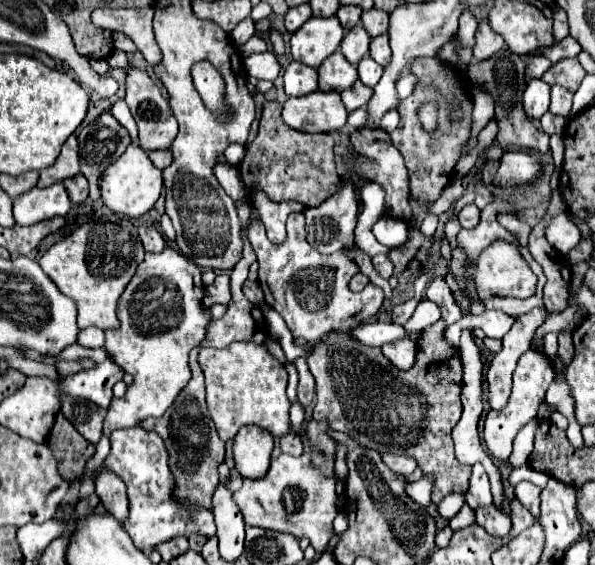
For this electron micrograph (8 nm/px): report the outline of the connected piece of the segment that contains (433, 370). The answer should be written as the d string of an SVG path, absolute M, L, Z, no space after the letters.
M438 320L424 330L416 364L408 372L392 366L380 348L364 346L350 332L340 330L334 330L328 342L324 338L314 342L306 356L316 380L314 418L326 420L330 428L350 434L366 448L416 458L424 474L436 478L432 486L434 504L452 492L464 494L470 478L470 466L462 466L454 458L452 428L462 414L462 364L458 350L444 342L444 328L446 322Z

